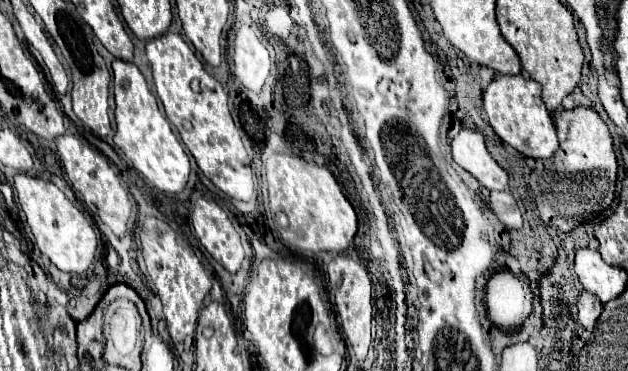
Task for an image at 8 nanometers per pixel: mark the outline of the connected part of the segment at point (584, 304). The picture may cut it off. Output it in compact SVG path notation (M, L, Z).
M583 292L579 296L579 322L583 324L585 330L593 330L597 318L601 316L601 310L603 310L603 304L597 300L597 296L589 294L589 292Z

